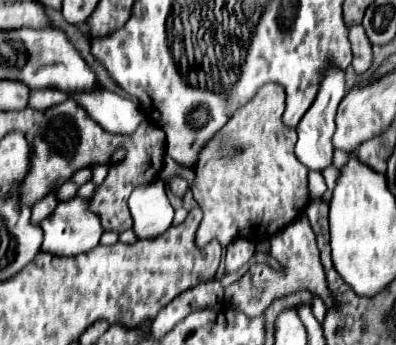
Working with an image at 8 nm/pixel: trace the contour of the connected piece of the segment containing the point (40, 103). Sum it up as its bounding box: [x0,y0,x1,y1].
[29,87,69,111]

